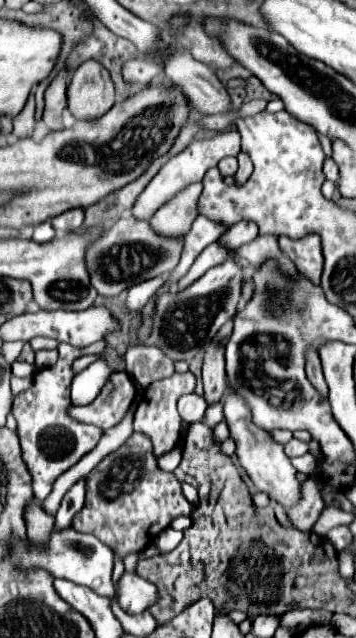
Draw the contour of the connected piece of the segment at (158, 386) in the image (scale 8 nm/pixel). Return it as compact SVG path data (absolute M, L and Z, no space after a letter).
M175 372L169 378L153 382L145 390L145 396L143 396L143 400L139 402L139 406L135 410L133 430L151 438L151 442L153 442L153 454L157 458L175 448L175 444L177 444L177 440L181 436L181 422L183 422L181 416L179 416L179 412L177 412L177 400L181 396L185 396L185 394L191 394L193 390L195 390L195 376L191 372L185 372L185 374L177 374Z

